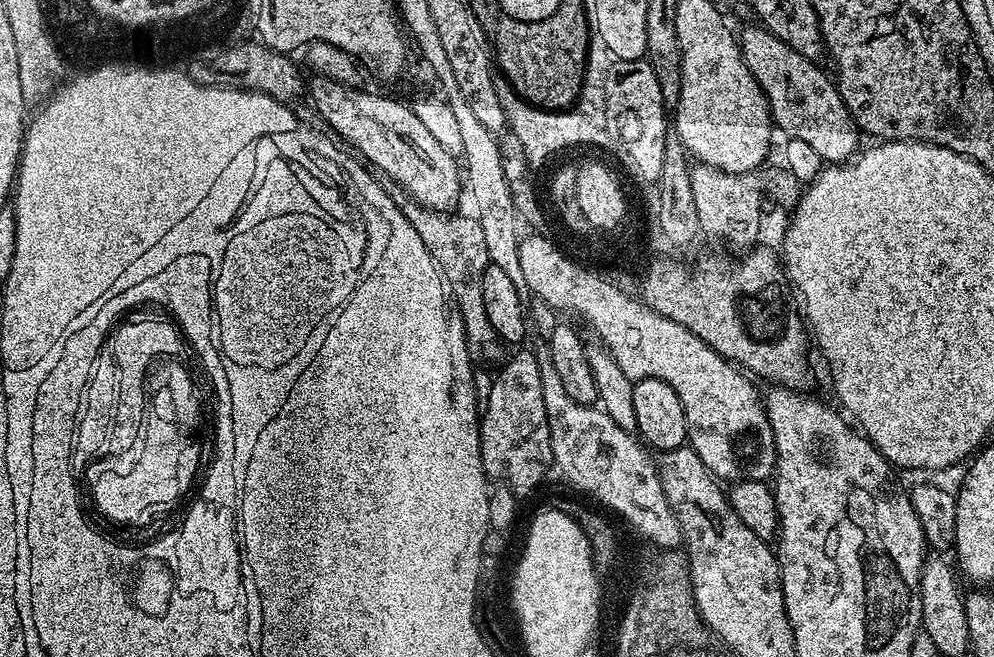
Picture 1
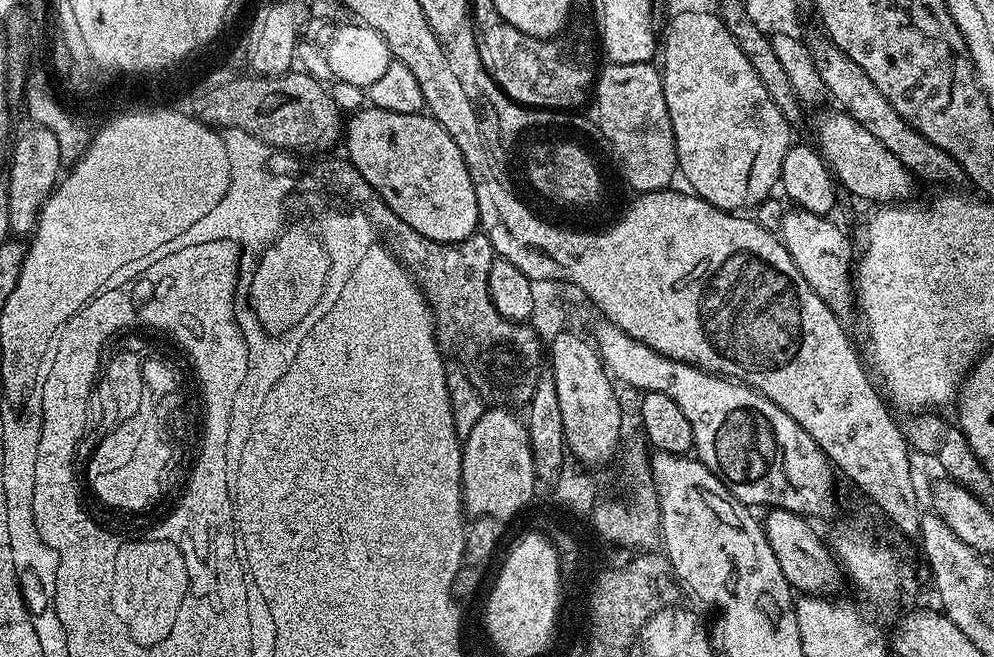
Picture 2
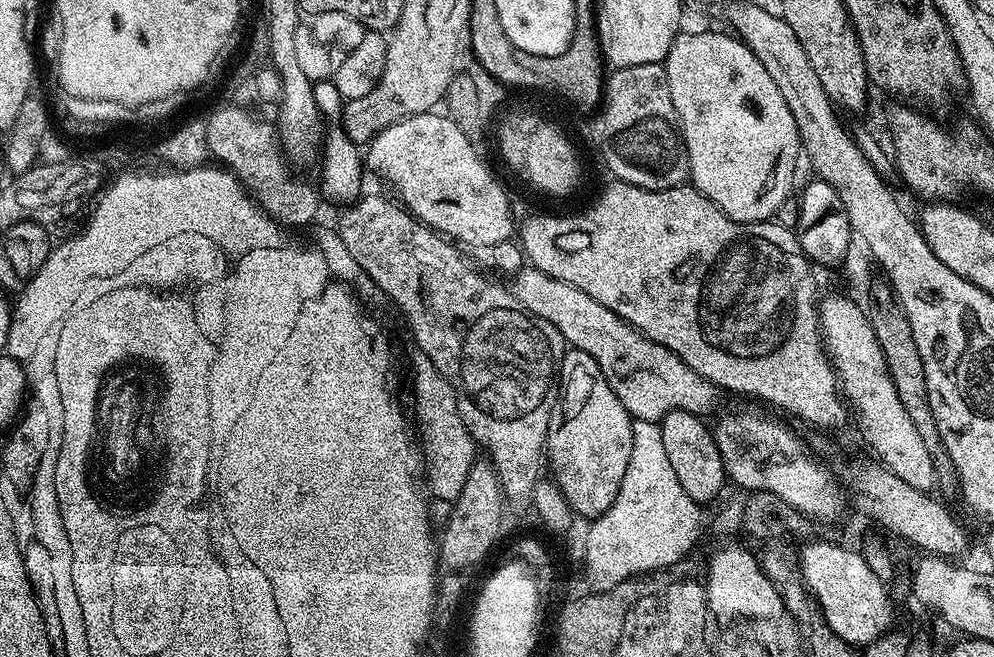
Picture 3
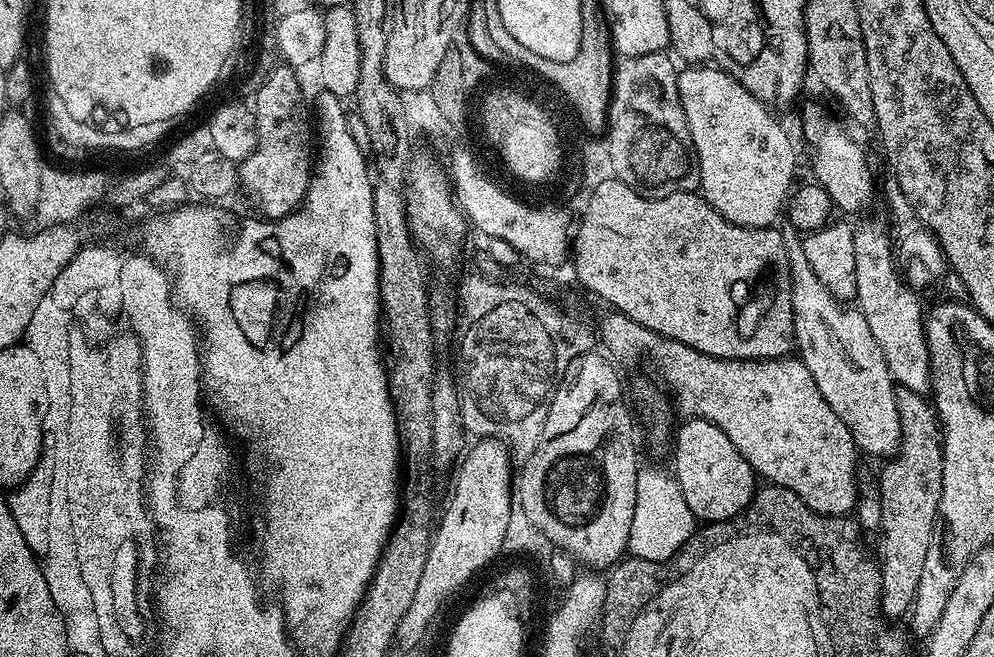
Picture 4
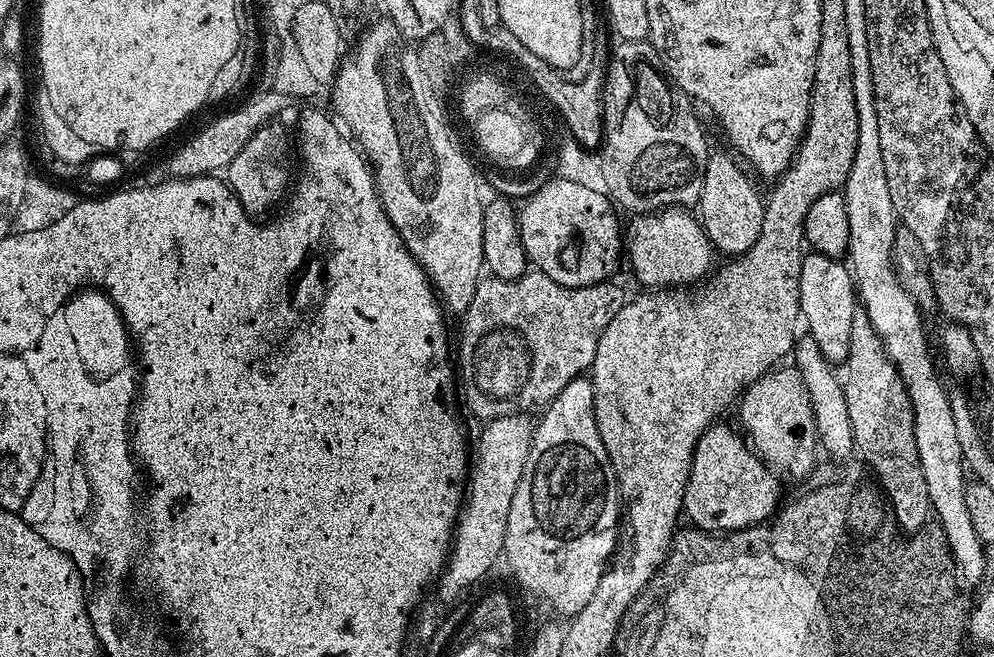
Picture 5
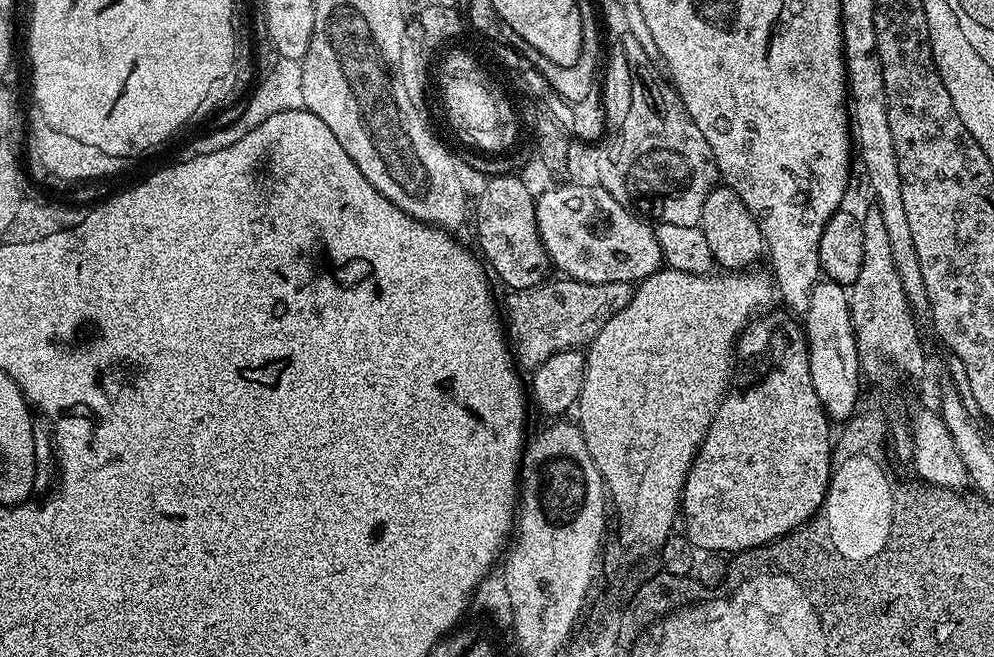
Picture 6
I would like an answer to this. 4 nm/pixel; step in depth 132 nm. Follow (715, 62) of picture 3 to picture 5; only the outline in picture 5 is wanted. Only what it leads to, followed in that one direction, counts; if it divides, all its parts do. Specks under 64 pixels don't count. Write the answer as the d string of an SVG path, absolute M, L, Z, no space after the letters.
M709 159L698 201L698 209L700 208L698 219L704 226L704 232L708 236L708 243L712 245L717 253L732 252L728 254L739 254L748 252L750 246L754 246L754 242L758 242L758 234L762 230L764 205L765 201L762 196L756 193L756 188L748 181L747 174L734 161Z

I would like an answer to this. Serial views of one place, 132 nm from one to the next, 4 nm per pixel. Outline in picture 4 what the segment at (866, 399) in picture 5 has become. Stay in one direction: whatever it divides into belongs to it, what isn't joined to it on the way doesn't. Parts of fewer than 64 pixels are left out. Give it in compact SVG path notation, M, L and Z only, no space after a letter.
M897 387L896 401L902 426L900 450L878 472L882 510L880 526L884 536L884 545L878 555L880 610L892 622L896 622L899 616L907 617L912 611L922 565L926 562L926 550L930 550L934 526L940 515L944 461L940 422L936 419L935 407L912 388Z

